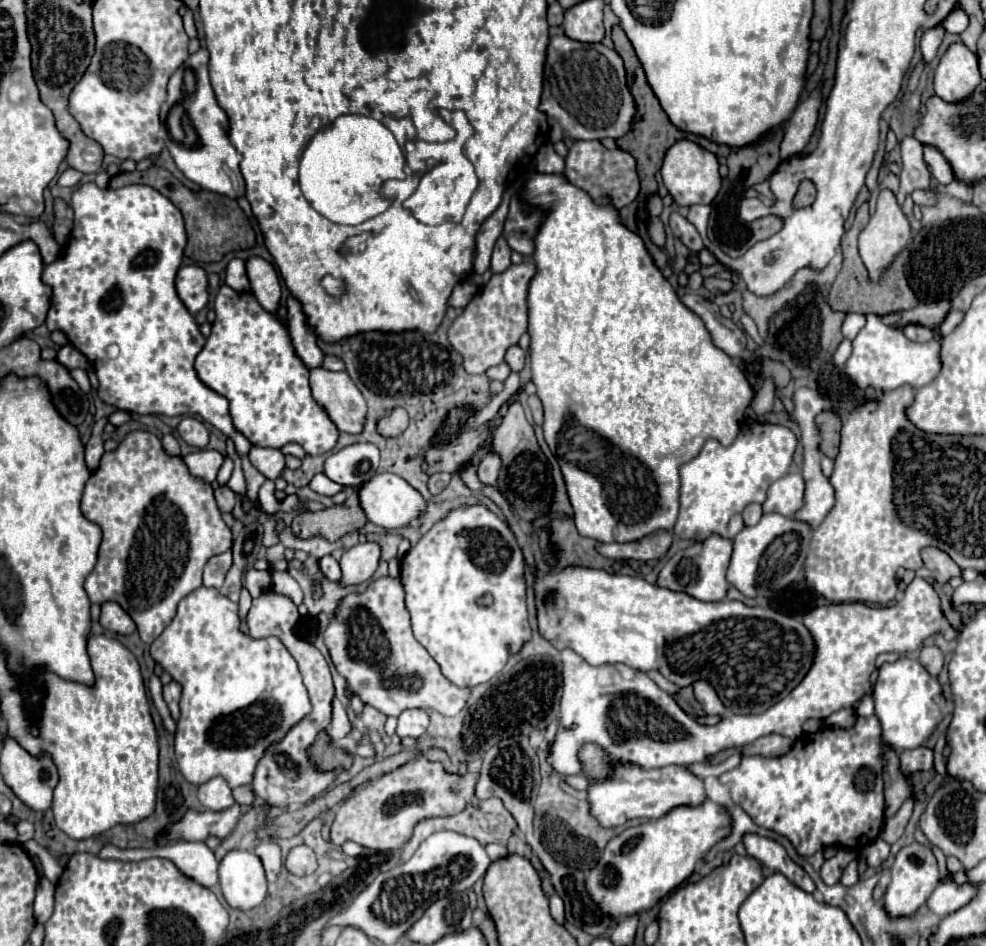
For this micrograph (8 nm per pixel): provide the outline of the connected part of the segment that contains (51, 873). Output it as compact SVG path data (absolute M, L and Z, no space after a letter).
M28 843L28 849L30 849L30 853L34 853L36 855L36 859L40 861L40 867L42 867L42 873L44 873L44 877L50 881L50 883L56 883L58 879L60 879L60 875L62 875L62 867L58 865L58 861L50 855L50 851L48 849L44 849L44 847L40 847L40 845L36 845L36 843Z

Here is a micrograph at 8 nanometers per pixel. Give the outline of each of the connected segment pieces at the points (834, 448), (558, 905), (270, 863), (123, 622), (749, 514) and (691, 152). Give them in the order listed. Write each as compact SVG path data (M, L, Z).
M824 409L818 417L816 417L816 423L820 427L820 437L822 437L822 443L820 443L820 449L824 455L828 457L836 457L838 455L838 447L840 447L840 429L842 429L842 419L836 411L832 409Z
M558 895L552 897L552 905L550 905L550 909L552 909L552 917L556 919L556 923L564 925L564 923L566 923L566 917L564 917L564 901L562 901Z
M264 839L254 851L262 859L262 863L264 863L268 881L276 881L276 877L282 871L282 851L280 851L280 845L276 841L272 841L272 839Z
M104 603L102 605L102 615L100 615L100 625L112 633L118 635L130 635L136 631L134 621L118 607L118 603Z
M758 503L748 505L748 507L744 509L742 517L744 517L744 525L754 525L754 523L758 523L758 519L762 517L762 505L758 505Z
M680 139L676 141L662 163L662 181L666 185L666 189L670 191L672 199L678 205L696 205L696 203L712 203L714 197L720 191L722 185L722 177L718 173L718 159L714 153L702 149L700 145L688 141L688 139Z

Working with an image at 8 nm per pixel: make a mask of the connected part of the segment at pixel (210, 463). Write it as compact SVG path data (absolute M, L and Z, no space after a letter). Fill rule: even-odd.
M197 450L184 457L184 463L190 471L190 475L212 483L216 480L216 473L223 464L223 456L215 450Z

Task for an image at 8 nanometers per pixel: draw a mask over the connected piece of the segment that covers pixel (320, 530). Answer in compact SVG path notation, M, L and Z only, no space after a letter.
M356 489L356 491L348 491L348 499L342 505L332 505L316 513L300 511L292 521L292 529L302 539L312 535L322 535L328 541L336 541L346 533L362 529L366 521L368 519L360 507L358 489Z

